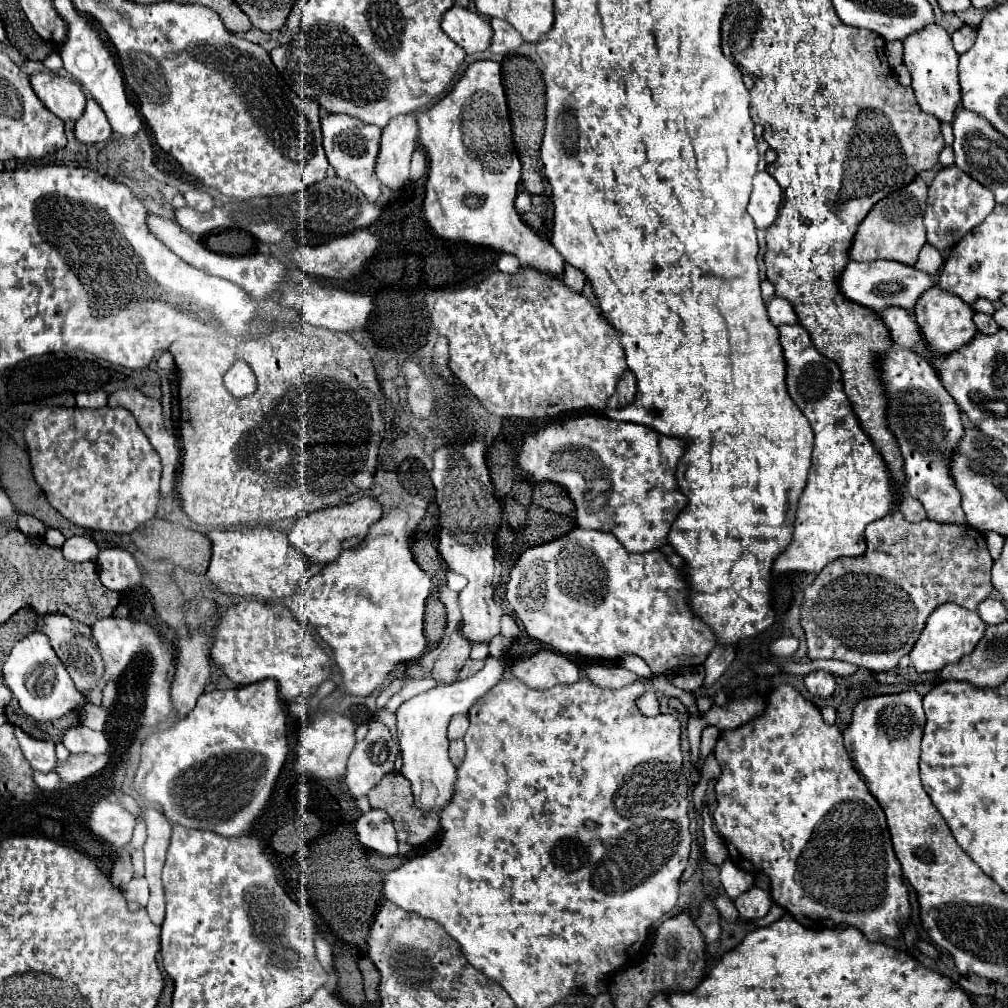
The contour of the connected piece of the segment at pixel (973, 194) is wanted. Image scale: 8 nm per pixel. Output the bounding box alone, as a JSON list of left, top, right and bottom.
[924,165,994,251]

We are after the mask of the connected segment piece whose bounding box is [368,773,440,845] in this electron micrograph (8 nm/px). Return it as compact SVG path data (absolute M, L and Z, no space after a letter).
M390 773L390 775L382 777L382 781L368 793L368 801L370 801L372 809L382 809L392 817L396 833L398 833L398 841L404 841L410 845L422 845L440 827L438 813L424 813L424 811L418 811L418 807L414 807L412 795L410 795L410 783L406 783L406 779L400 773Z

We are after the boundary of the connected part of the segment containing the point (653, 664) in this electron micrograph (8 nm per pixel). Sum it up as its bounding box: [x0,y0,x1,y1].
[506,529,716,673]

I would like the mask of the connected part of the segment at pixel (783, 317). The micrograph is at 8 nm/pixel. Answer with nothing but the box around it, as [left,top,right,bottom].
[768,297,798,327]

